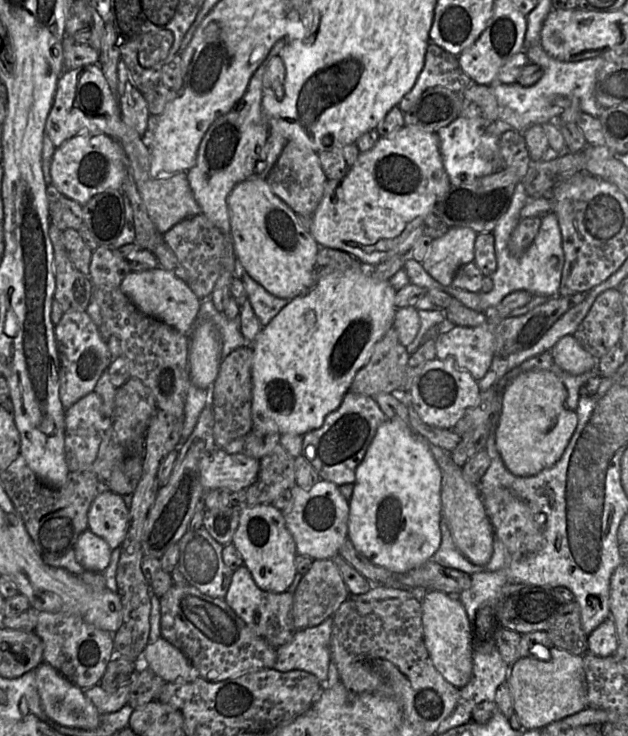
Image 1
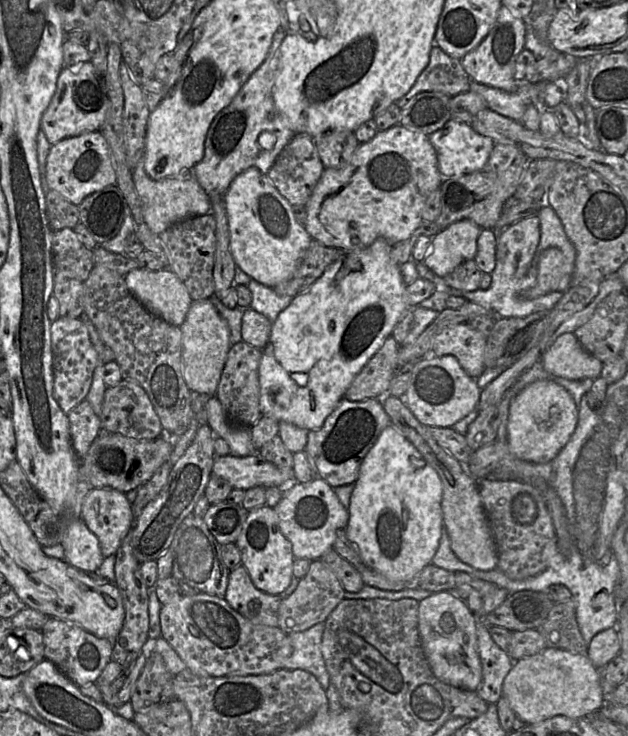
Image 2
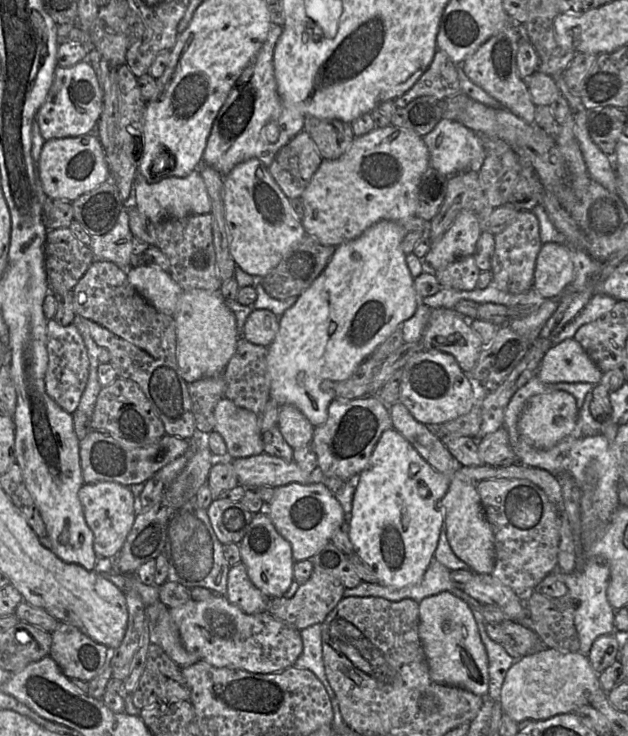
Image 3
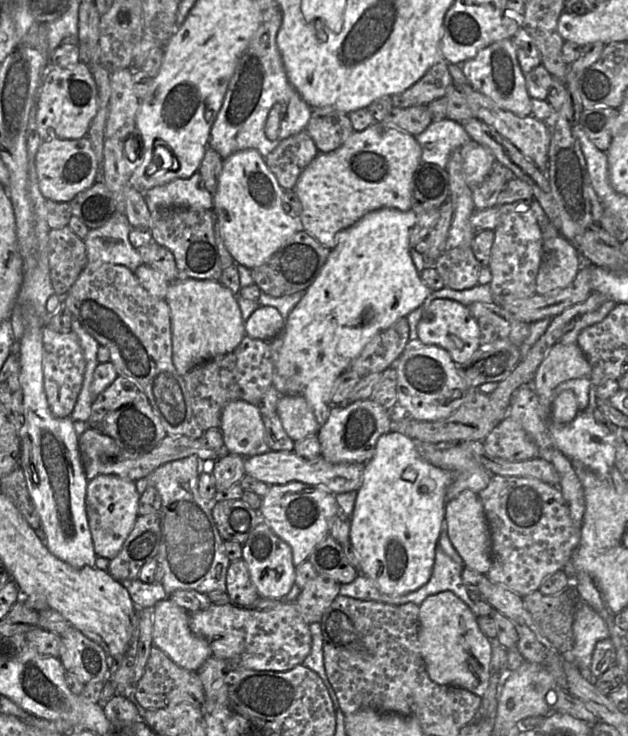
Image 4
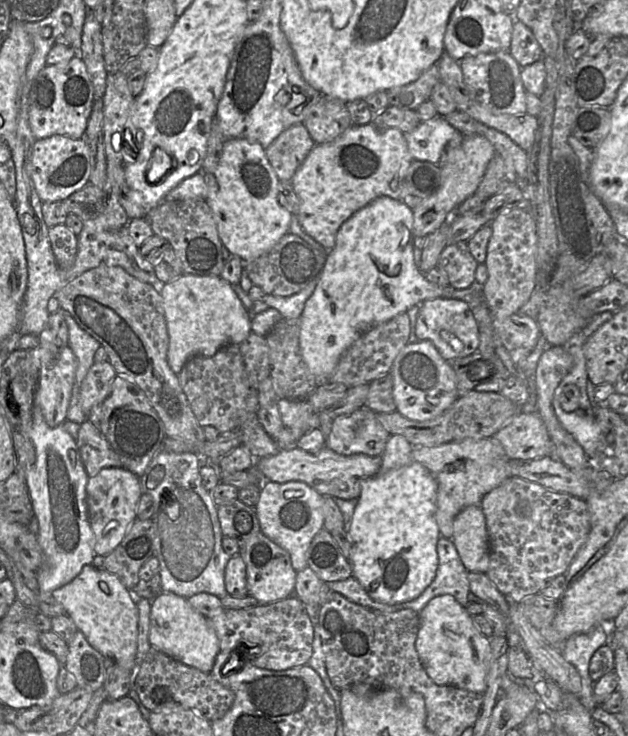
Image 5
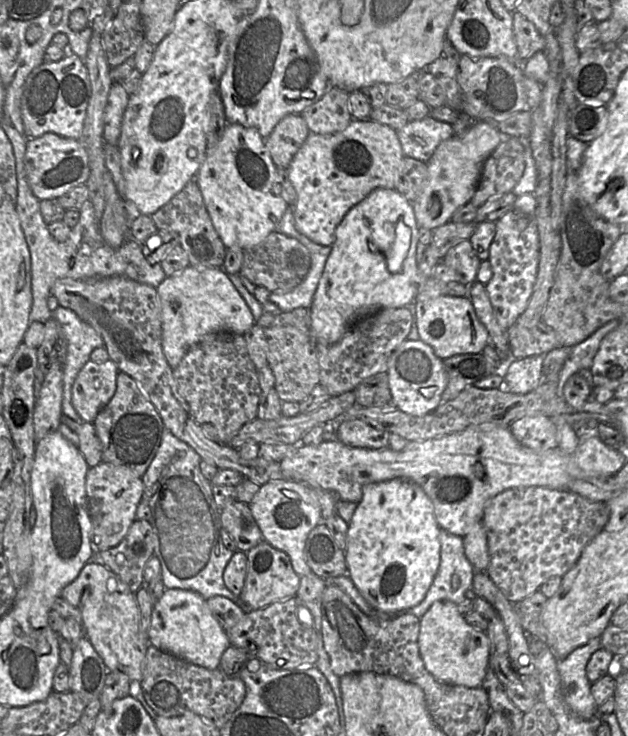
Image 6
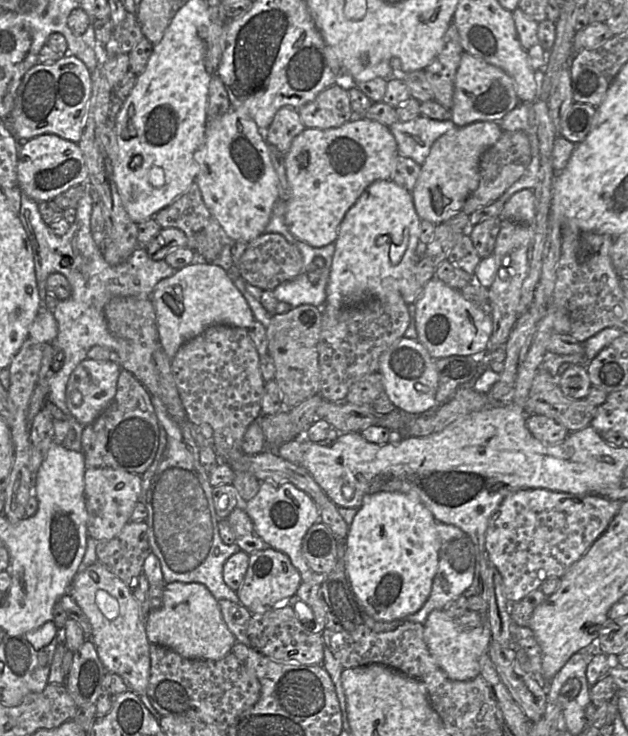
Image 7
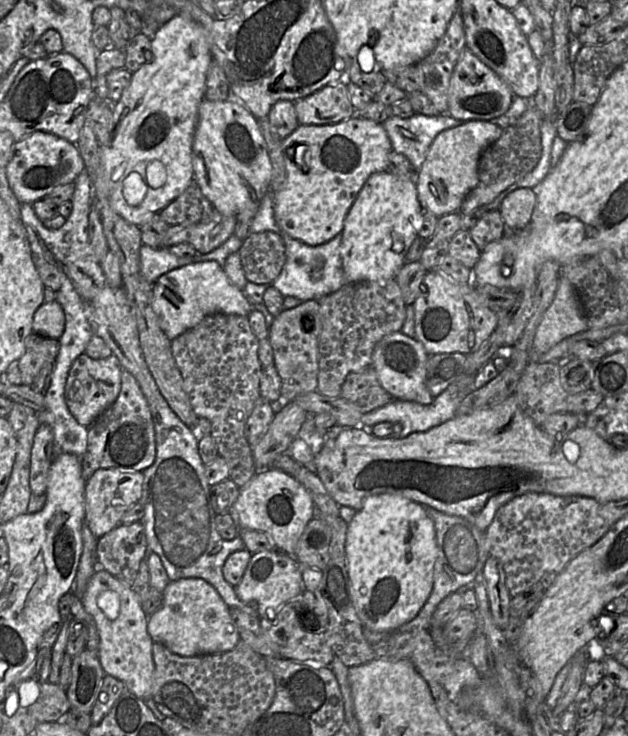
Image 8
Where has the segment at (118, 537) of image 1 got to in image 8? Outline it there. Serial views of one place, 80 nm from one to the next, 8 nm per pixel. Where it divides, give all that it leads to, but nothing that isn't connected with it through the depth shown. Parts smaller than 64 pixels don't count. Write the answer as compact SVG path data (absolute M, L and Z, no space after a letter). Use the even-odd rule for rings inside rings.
M98 469L85 484L85 521L96 538L121 524L121 518L134 504L140 503L144 474L142 471Z

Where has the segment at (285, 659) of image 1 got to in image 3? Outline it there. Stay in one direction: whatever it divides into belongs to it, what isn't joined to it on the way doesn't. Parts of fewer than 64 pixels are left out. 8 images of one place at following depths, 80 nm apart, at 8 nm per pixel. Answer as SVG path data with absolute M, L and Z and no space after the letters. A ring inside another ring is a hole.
M314 624L300 631L303 650L294 663L294 667L308 669L322 682L330 700L334 700L335 694L326 677L322 657L322 625Z

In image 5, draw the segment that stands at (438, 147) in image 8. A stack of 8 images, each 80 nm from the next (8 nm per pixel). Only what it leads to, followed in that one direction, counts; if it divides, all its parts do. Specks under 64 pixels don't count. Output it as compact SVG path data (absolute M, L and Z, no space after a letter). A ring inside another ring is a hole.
M471 135L464 138L456 147L446 146L439 164L441 170L441 185L439 190L431 197L422 201L412 209L414 214L414 237L428 236L442 224L448 222L456 208L468 197L475 194L486 172L488 163L495 155L493 144L484 136Z

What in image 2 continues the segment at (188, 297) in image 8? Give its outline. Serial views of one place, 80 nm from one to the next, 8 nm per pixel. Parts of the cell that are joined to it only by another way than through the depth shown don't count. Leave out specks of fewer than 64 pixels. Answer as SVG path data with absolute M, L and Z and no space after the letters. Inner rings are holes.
M209 299L194 300L180 330L182 332L182 370L187 386L192 392L215 396L232 346L228 323Z

